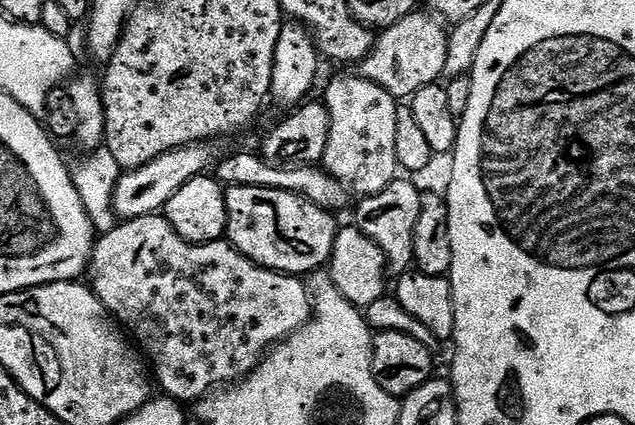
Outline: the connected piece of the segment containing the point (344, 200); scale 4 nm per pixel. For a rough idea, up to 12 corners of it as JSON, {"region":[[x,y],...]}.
{"region":[[249,151],[215,167],[226,188],[290,191],[340,213],[350,192],[317,165],[274,167]]}

